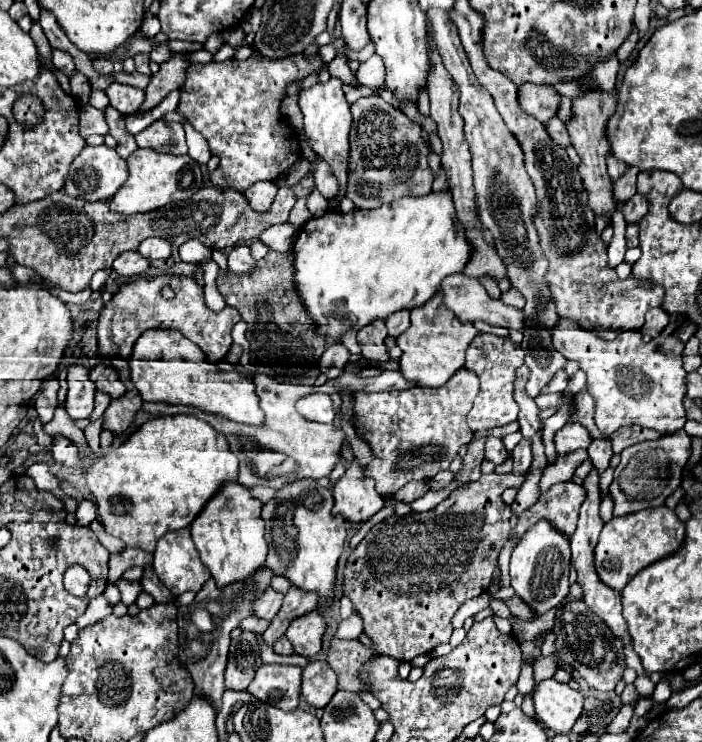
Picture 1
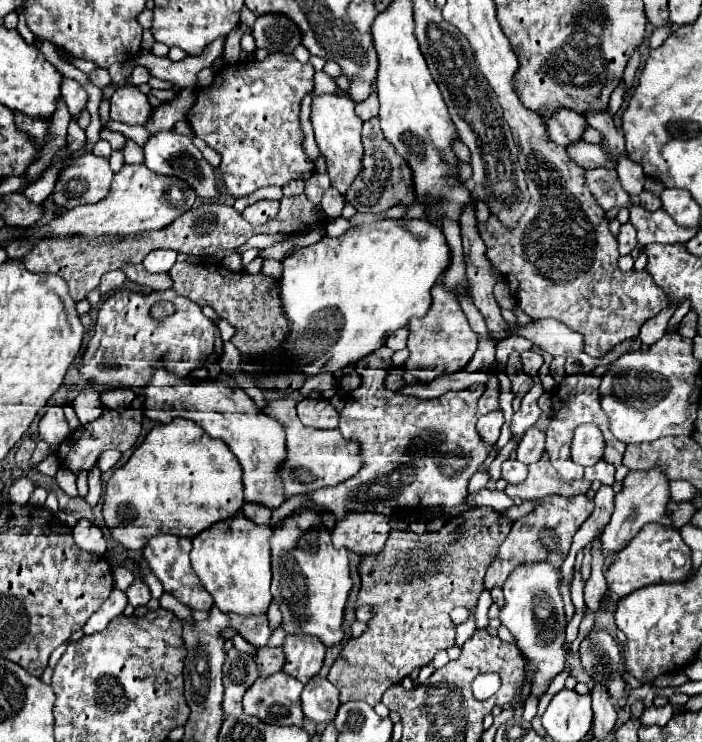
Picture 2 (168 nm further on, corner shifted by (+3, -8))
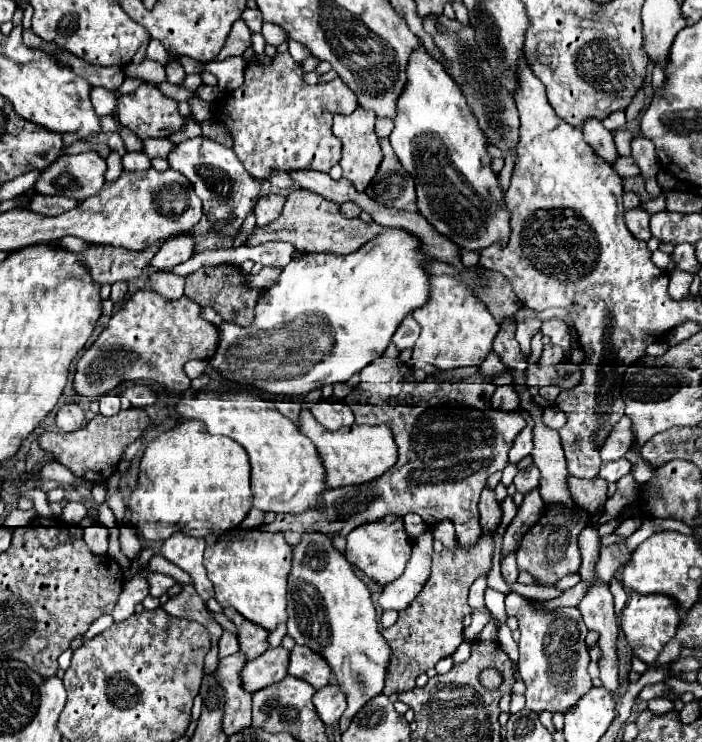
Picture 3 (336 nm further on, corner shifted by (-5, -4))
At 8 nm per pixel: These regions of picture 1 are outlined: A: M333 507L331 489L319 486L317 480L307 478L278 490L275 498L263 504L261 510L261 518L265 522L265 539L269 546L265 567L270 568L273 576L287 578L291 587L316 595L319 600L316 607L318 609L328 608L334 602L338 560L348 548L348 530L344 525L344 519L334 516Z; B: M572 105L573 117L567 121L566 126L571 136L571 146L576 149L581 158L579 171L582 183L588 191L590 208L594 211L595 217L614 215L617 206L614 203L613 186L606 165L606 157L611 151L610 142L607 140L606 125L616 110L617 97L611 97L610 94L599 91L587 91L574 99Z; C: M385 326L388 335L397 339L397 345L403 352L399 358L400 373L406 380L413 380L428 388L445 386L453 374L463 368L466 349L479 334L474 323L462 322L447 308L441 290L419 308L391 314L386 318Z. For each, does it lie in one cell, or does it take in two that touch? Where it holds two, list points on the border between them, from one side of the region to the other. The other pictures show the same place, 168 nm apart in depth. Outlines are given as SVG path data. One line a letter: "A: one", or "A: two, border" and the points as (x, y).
A: one
B: one
C: two, border (411, 311), (409, 313), (410, 324), (396, 338)

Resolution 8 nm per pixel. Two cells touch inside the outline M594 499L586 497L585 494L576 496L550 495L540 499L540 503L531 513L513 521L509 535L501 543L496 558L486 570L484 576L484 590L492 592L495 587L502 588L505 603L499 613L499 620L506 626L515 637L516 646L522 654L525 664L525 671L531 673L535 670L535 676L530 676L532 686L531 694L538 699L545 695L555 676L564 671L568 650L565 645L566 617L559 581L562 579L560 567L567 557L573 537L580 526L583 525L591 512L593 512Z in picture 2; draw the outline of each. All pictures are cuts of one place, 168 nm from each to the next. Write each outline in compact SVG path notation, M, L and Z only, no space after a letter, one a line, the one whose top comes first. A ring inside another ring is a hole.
M585 494L570 497L550 495L540 499L539 505L531 513L513 521L509 535L499 546L496 558L486 570L484 590L492 592L495 587L502 588L509 573L521 563L549 561L560 569L570 550L573 537L589 518L593 507L594 499L590 500Z
M549 561L525 562L516 566L509 573L506 581L503 583L503 593L505 603L499 613L499 620L506 626L515 637L516 646L522 654L525 664L525 671L531 673L535 670L535 676L530 676L532 686L531 694L538 699L545 695L555 676L564 671L568 650L565 645L566 617L563 606L561 592L559 591L559 581L562 579L560 569L552 565Z

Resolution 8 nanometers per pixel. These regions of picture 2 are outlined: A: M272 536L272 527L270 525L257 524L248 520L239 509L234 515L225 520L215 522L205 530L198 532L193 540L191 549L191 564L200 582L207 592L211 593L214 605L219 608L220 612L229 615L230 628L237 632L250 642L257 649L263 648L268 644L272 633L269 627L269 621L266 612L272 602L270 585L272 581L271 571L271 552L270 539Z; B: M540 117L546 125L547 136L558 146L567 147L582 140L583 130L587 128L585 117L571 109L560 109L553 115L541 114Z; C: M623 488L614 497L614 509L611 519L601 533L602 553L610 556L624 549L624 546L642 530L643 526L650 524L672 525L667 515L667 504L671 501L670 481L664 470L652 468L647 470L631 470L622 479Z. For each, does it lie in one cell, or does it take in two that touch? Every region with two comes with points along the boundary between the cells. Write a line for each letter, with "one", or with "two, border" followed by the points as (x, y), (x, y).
A: two, border (265, 613), (244, 615), (230, 612), (228, 614)
B: one
C: one

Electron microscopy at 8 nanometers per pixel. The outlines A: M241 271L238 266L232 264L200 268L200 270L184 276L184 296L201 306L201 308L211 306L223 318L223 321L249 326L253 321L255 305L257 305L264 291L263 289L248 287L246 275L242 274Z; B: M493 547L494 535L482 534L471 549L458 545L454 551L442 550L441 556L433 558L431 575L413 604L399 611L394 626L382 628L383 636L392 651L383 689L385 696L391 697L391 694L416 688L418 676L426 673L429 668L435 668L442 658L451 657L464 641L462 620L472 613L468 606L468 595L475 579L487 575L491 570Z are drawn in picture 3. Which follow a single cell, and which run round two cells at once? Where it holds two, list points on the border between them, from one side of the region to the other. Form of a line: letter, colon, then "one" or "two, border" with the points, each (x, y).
A: one
B: one

